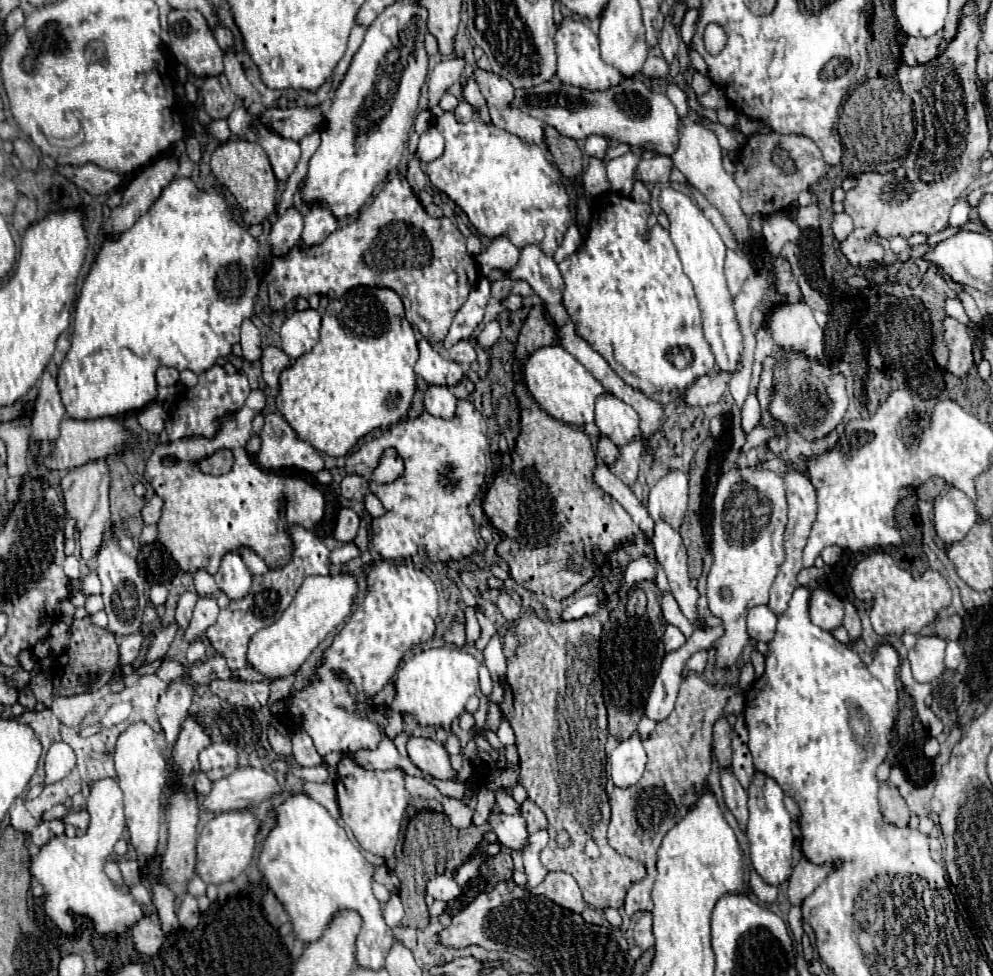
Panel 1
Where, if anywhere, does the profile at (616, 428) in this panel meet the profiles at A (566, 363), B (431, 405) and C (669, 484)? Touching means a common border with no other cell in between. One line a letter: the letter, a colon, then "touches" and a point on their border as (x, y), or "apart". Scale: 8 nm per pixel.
A: touches (595, 404)
B: apart
C: apart

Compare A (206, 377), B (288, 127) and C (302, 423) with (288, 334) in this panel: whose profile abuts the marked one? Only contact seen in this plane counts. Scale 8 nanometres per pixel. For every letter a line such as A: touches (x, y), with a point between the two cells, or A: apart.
A: apart
B: apart
C: touches (316, 343)

